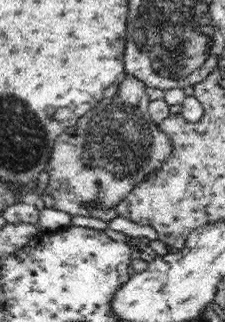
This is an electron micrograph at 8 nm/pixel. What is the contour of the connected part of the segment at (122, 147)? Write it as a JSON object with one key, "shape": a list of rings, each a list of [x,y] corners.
{"shape":[[[125,73],[123,82],[113,97],[101,100],[101,106],[88,110],[77,122],[65,129],[56,139],[46,172],[50,181],[43,196],[45,207],[61,210],[73,217],[93,217],[109,223],[116,218],[115,206],[148,176],[151,176],[171,157],[171,139],[159,128],[148,111],[149,96],[145,84]]]}

